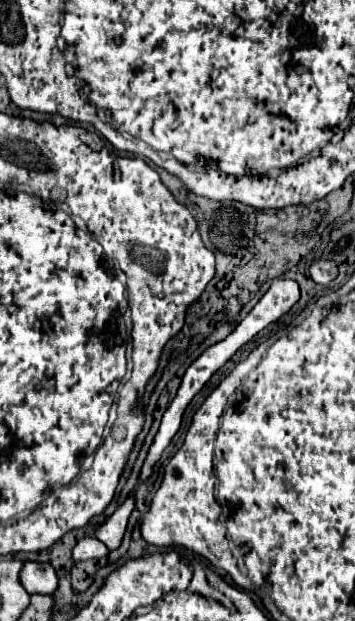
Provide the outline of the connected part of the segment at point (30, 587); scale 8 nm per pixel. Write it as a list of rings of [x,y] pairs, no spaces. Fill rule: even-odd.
[[[24,561],[24,567],[20,571],[20,585],[28,593],[52,595],[58,587],[58,577],[56,577],[56,571],[50,563]]]

